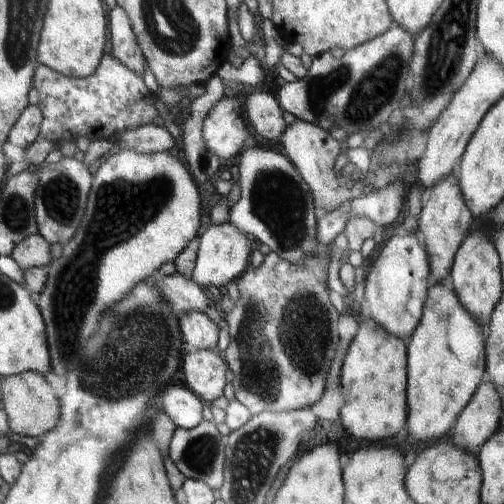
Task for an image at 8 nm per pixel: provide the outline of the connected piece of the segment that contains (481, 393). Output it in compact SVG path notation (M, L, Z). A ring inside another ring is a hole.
M486 373L472 402L459 416L451 440L470 452L478 453L479 448L497 432L502 418L501 394Z

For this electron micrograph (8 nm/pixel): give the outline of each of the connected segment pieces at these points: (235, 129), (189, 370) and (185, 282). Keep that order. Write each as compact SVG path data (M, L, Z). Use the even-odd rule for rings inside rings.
M222 98L203 119L201 127L205 148L216 159L236 156L246 140L246 128L236 114L234 99Z
M190 349L182 366L183 383L208 403L220 398L226 378L226 364L216 350Z
M179 273L172 276L157 276L155 286L164 299L173 306L176 313L206 313L211 305L210 297L193 279L182 277Z

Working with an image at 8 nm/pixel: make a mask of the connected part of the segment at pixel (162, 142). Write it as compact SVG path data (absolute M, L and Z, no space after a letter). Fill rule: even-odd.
M154 123L122 132L121 138L122 141L118 141L120 146L142 153L170 152L177 143L164 126L156 126Z

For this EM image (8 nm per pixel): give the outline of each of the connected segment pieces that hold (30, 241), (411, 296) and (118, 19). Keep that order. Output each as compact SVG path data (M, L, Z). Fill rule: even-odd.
M38 233L29 235L18 243L11 256L23 270L33 267L43 268L52 260L49 245Z
M399 230L384 243L364 280L364 313L387 332L410 340L422 320L430 270L429 254L419 235Z
M117 5L110 12L111 53L121 64L128 65L134 73L144 75L146 60L132 31L128 16Z

